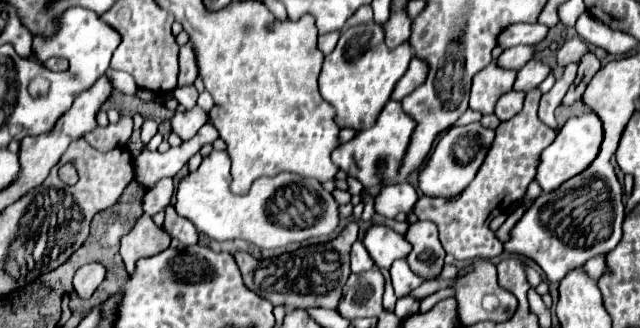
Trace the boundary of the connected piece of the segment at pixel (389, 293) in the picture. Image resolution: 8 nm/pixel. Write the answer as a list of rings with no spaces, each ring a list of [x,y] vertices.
[[[384,268],[381,269],[381,272],[386,280],[382,305],[387,311],[394,311],[397,297],[395,296],[394,289],[391,284],[390,273],[388,269]]]

